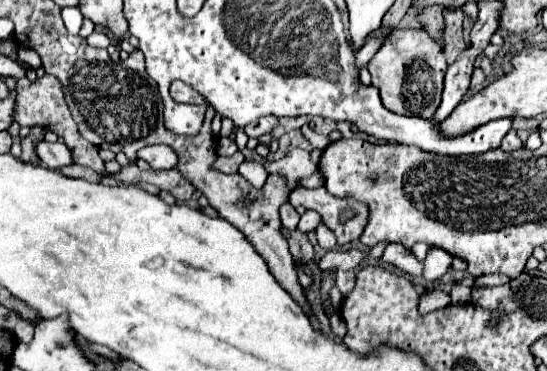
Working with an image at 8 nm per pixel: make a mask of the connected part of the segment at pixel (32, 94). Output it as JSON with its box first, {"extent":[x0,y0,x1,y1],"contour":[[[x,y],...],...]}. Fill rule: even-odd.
{"extent":[16,76,122,186],"contour":[[[44,76],[44,78],[36,78],[34,82],[30,82],[28,78],[20,78],[18,82],[18,112],[16,112],[16,122],[20,126],[28,126],[28,128],[34,128],[34,126],[42,126],[46,130],[52,130],[58,134],[58,138],[72,150],[72,156],[74,156],[74,162],[76,164],[82,164],[82,166],[88,166],[92,170],[96,170],[102,178],[100,182],[102,184],[112,184],[112,186],[122,186],[122,182],[118,182],[116,178],[112,178],[106,168],[104,168],[104,160],[98,156],[98,148],[88,144],[80,134],[78,134],[78,128],[72,120],[72,114],[64,102],[64,94],[62,94],[62,88],[58,84],[58,78],[54,76]]]}

